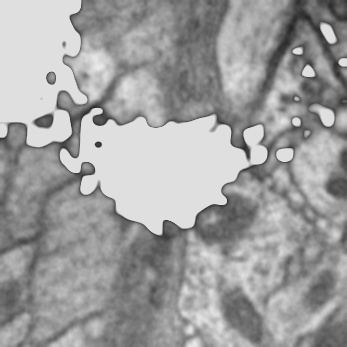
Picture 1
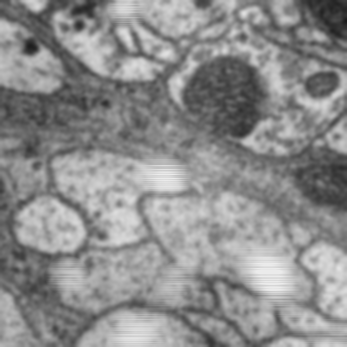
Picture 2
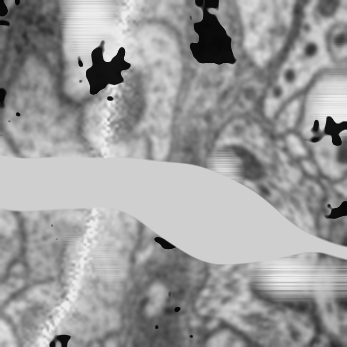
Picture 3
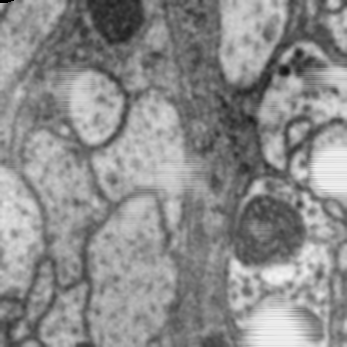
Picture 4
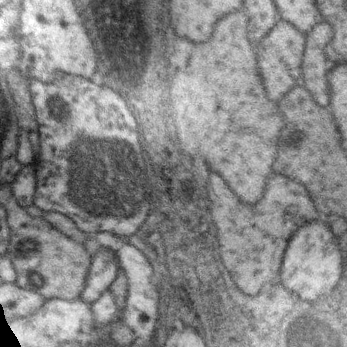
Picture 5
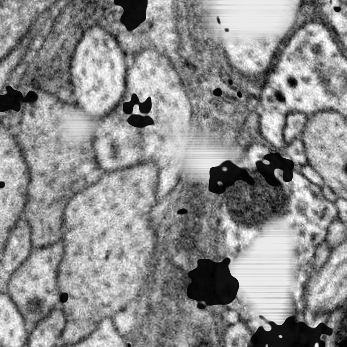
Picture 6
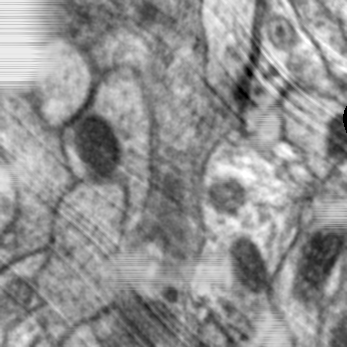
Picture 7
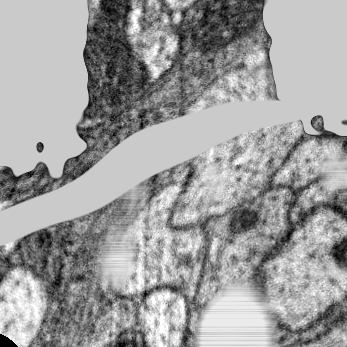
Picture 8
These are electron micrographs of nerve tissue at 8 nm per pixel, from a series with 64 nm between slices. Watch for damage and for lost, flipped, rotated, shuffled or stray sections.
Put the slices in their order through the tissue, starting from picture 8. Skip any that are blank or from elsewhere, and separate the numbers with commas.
8, 5, 2, 4, 6, 1, 3, 7

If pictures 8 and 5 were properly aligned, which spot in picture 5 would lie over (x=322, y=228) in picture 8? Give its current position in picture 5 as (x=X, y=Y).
(x=345, y=92)

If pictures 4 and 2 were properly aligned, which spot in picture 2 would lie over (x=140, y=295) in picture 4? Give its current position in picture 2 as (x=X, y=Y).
(x=246, y=240)

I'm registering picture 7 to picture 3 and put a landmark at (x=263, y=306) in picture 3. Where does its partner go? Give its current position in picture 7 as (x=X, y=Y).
(x=238, y=297)

